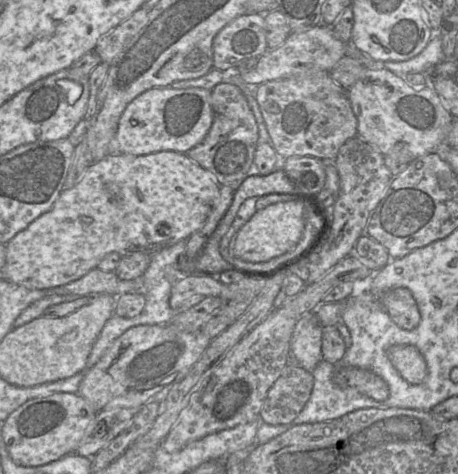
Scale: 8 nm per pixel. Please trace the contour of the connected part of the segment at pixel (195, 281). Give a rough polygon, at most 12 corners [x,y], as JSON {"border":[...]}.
{"border":[[192,273],[172,285],[176,309],[195,294],[220,297],[216,276]]}

